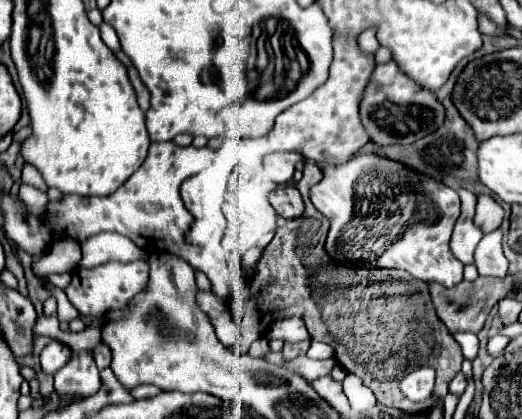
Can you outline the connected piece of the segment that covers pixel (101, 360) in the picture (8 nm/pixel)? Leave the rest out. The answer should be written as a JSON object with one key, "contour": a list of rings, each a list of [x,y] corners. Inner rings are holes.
{"contour":[[[99,343],[99,345],[93,349],[93,359],[95,359],[95,363],[97,363],[99,369],[109,367],[109,363],[111,363],[111,351],[107,351],[107,345],[101,345],[101,343]]]}

